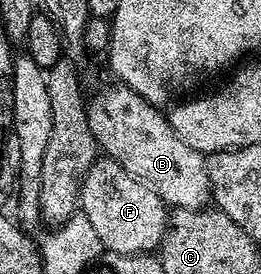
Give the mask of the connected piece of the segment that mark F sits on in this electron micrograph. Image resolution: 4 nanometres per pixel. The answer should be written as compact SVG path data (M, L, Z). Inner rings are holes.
M99 156L88 167L80 186L80 212L88 217L93 230L100 235L100 243L106 251L111 253L150 253L157 250L162 244L168 228L168 206L140 179L128 175L120 163L116 163L111 157Z

